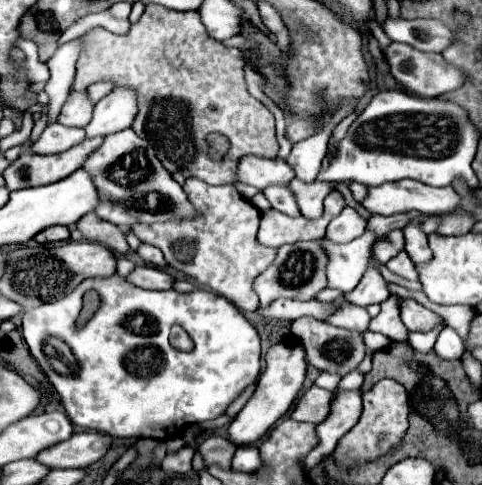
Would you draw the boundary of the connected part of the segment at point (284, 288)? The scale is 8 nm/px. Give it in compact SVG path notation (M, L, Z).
M300 241L300 243L292 243L292 245L282 245L282 249L278 249L272 265L254 279L252 287L254 287L262 307L270 305L278 297L310 301L316 297L316 293L326 289L326 253L318 241Z

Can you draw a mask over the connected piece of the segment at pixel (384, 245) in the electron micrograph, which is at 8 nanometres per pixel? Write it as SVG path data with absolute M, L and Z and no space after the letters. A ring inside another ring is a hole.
M394 229L390 231L390 235L384 235L382 239L378 239L372 245L372 257L378 263L388 263L392 257L396 257L400 251L404 249L402 243L402 229Z

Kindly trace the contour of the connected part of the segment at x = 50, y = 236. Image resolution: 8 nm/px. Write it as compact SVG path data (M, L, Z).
M54 225L54 227L48 227L44 231L40 231L36 237L34 237L38 243L52 243L52 241L66 241L70 239L70 231L68 227L64 225Z

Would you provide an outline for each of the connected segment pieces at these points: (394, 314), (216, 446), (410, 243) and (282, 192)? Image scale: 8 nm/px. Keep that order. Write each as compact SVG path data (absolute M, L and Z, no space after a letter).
M390 295L390 297L382 303L382 311L378 313L378 317L374 317L374 319L370 321L368 331L384 333L384 335L390 337L392 341L406 341L408 329L406 329L404 323L400 321L400 307L398 307L398 297L396 297L396 295Z
M210 435L202 441L202 445L198 447L198 451L204 455L206 467L210 465L220 465L224 469L230 467L230 461L234 457L238 447L234 447L226 437L218 437L218 435Z
M420 219L410 221L410 225L404 227L404 235L406 235L406 253L410 255L410 259L416 265L422 265L426 261L432 259L432 251L428 247L428 237L422 233L420 229Z
M274 185L274 187L266 187L264 189L264 195L266 199L270 201L270 205L282 213L288 213L288 215L300 215L298 211L298 205L296 205L296 199L292 195L292 191L286 187L286 185Z

